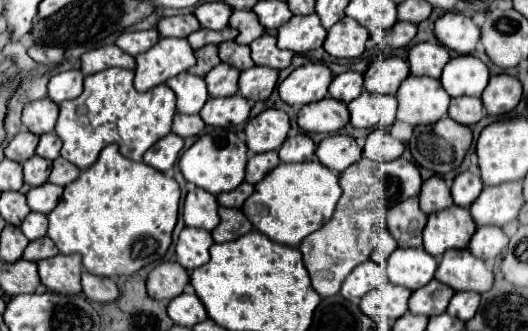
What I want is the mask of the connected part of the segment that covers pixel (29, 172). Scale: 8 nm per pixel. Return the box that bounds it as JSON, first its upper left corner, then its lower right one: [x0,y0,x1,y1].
[22,156,52,186]

